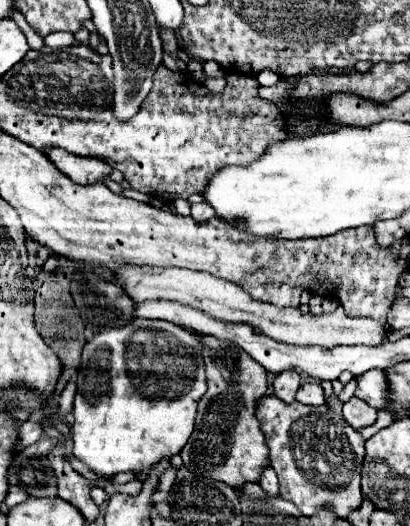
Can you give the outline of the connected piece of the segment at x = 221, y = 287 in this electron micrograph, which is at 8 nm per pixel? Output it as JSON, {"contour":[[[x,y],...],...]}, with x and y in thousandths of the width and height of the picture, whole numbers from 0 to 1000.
{"contour":[[[295,510],[285,529],[300,536],[305,555],[324,570],[422,570],[446,578],[471,578],[510,593],[510,601],[529,601],[539,608],[559,608],[573,616],[607,616],[612,624],[632,624],[646,639],[720,654],[720,658],[856,658],[856,654],[895,654],[929,658],[934,646],[959,631],[949,616],[924,616],[905,605],[856,605],[841,597],[832,582],[822,582],[807,597],[763,601],[754,593],[734,593],[729,586],[676,586],[666,578],[622,574],[588,544],[559,540],[554,532],[520,529],[500,517],[471,517],[451,510]]]}

